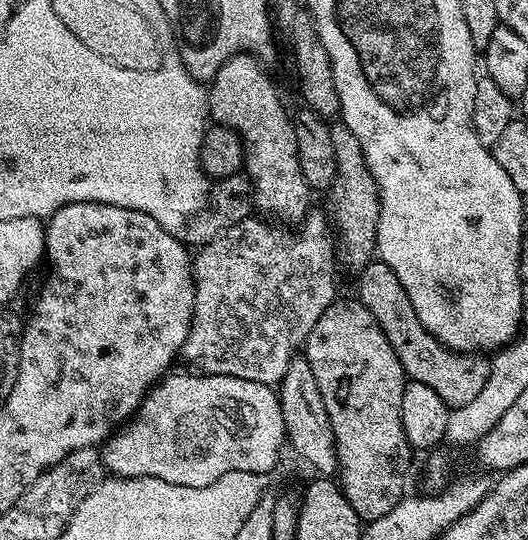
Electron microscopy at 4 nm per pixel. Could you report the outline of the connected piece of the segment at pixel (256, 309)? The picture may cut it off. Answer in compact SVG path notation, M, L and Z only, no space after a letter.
M308 211L298 225L300 228L296 230L295 236L283 228L274 228L273 225L266 224L263 220L248 218L237 222L237 226L229 226L229 230L225 230L225 234L213 238L213 242L202 245L196 251L199 253L194 253L195 313L191 319L191 329L187 335L187 340L181 351L182 359L185 358L189 363L196 364L199 367L196 369L212 376L232 376L233 378L245 378L249 382L278 385L279 381L283 379L285 370L289 370L289 362L296 357L298 352L295 351L298 348L300 351L306 345L309 330L313 330L317 318L321 318L321 314L325 314L328 306L337 299L338 292L335 291L339 288L339 268L341 269L340 261L337 259L337 240L333 235L333 228L328 217L324 213L323 216L319 212Z

